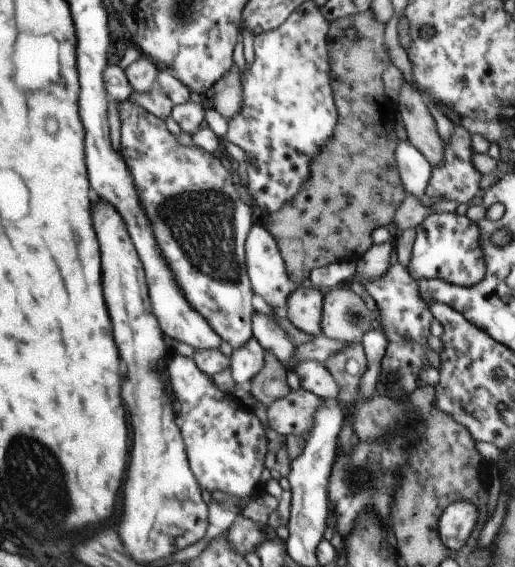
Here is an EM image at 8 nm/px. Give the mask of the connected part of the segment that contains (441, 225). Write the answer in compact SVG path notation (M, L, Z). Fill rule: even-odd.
M434 212L430 214L416 230L416 238L412 244L412 256L406 266L410 276L418 280L440 278L448 284L470 288L478 284L486 274L486 262L482 248L478 246L480 230L478 224L468 220L466 216L458 216L456 212Z

